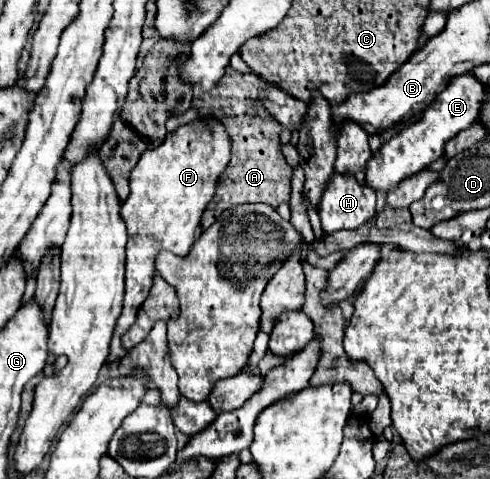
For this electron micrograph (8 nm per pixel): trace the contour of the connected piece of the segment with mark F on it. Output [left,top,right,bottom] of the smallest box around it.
[106,117,230,365]

